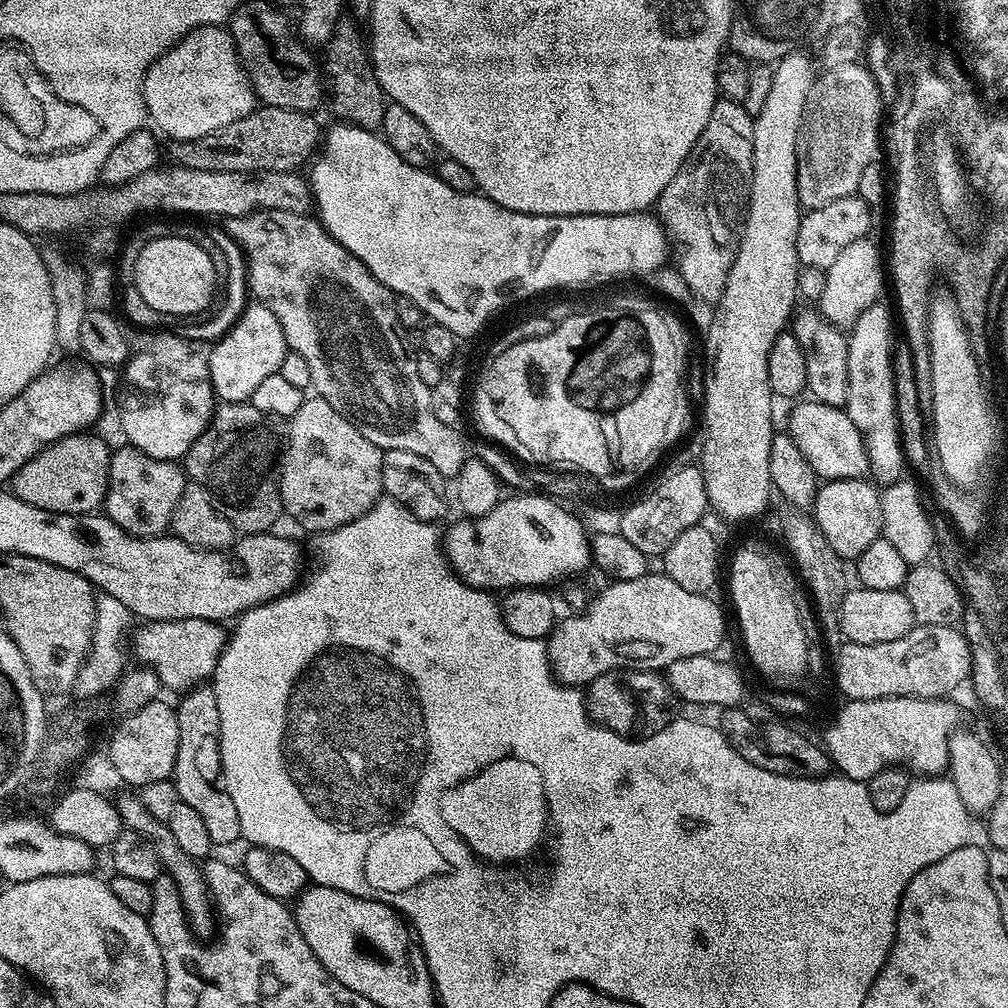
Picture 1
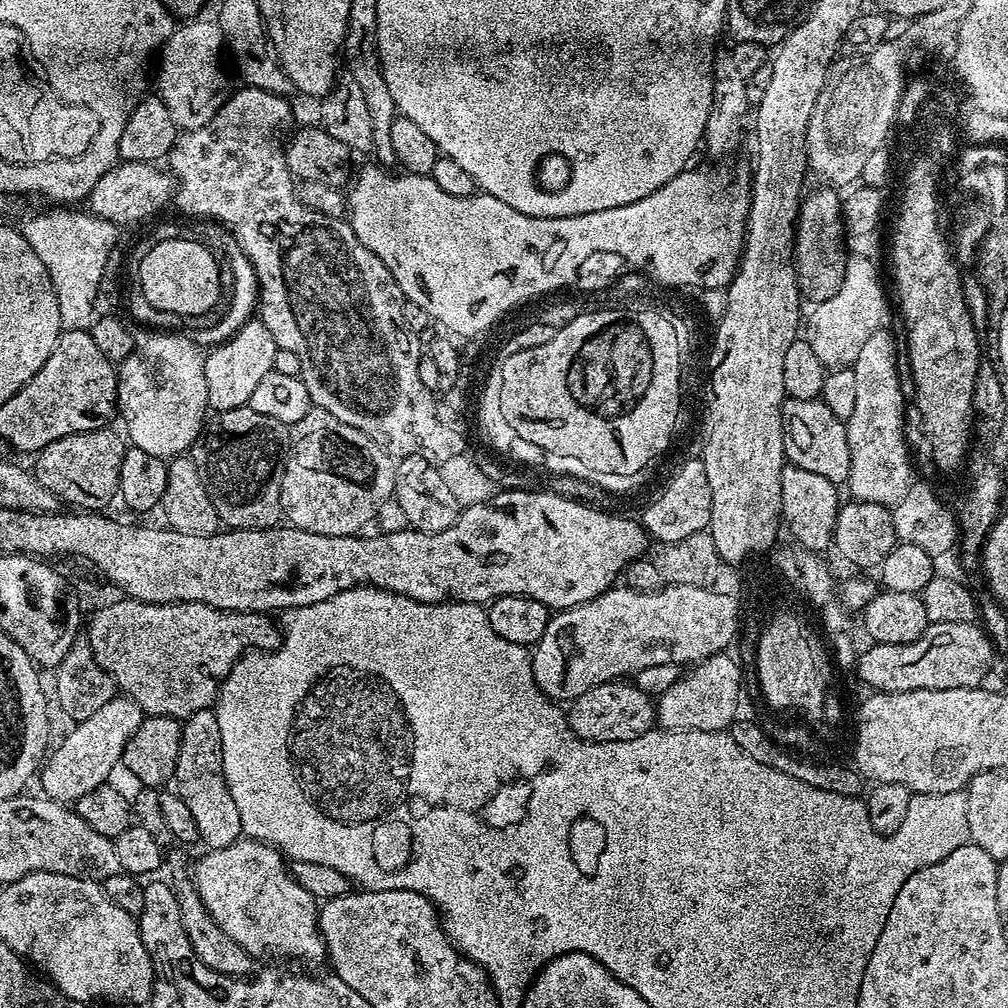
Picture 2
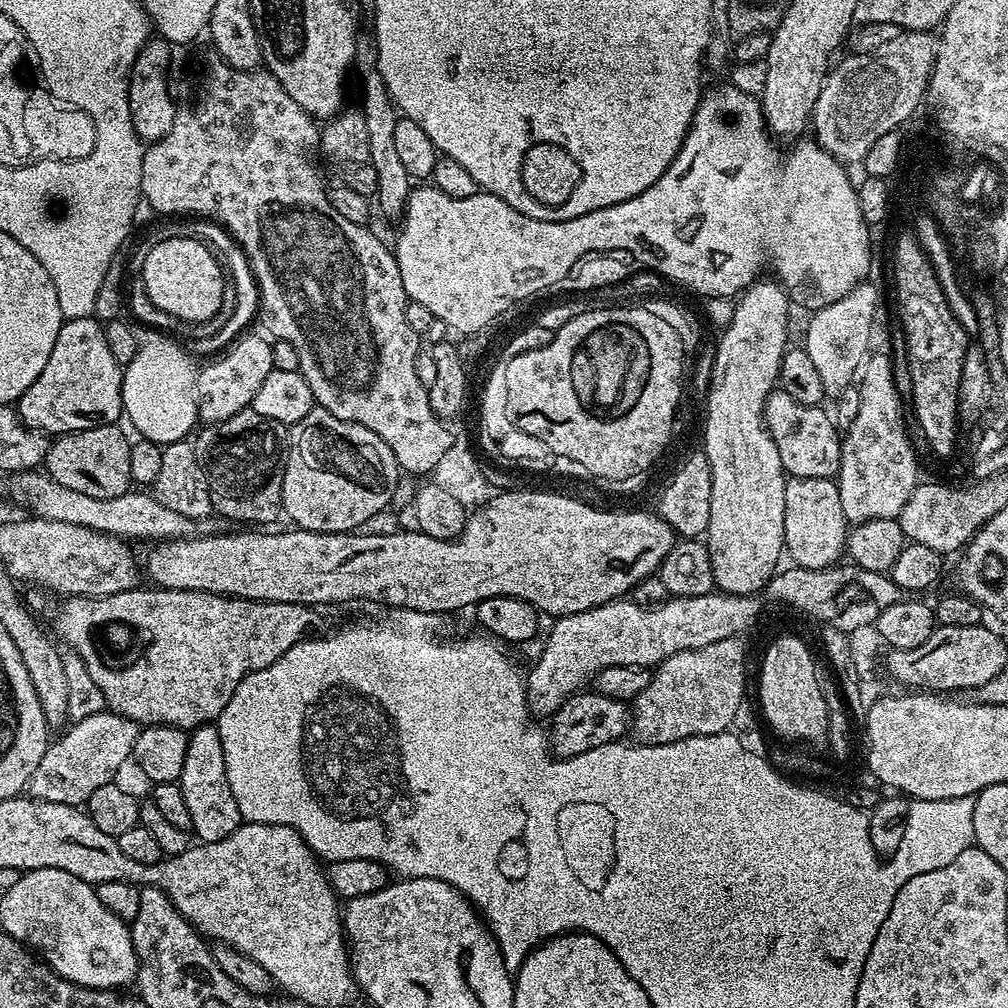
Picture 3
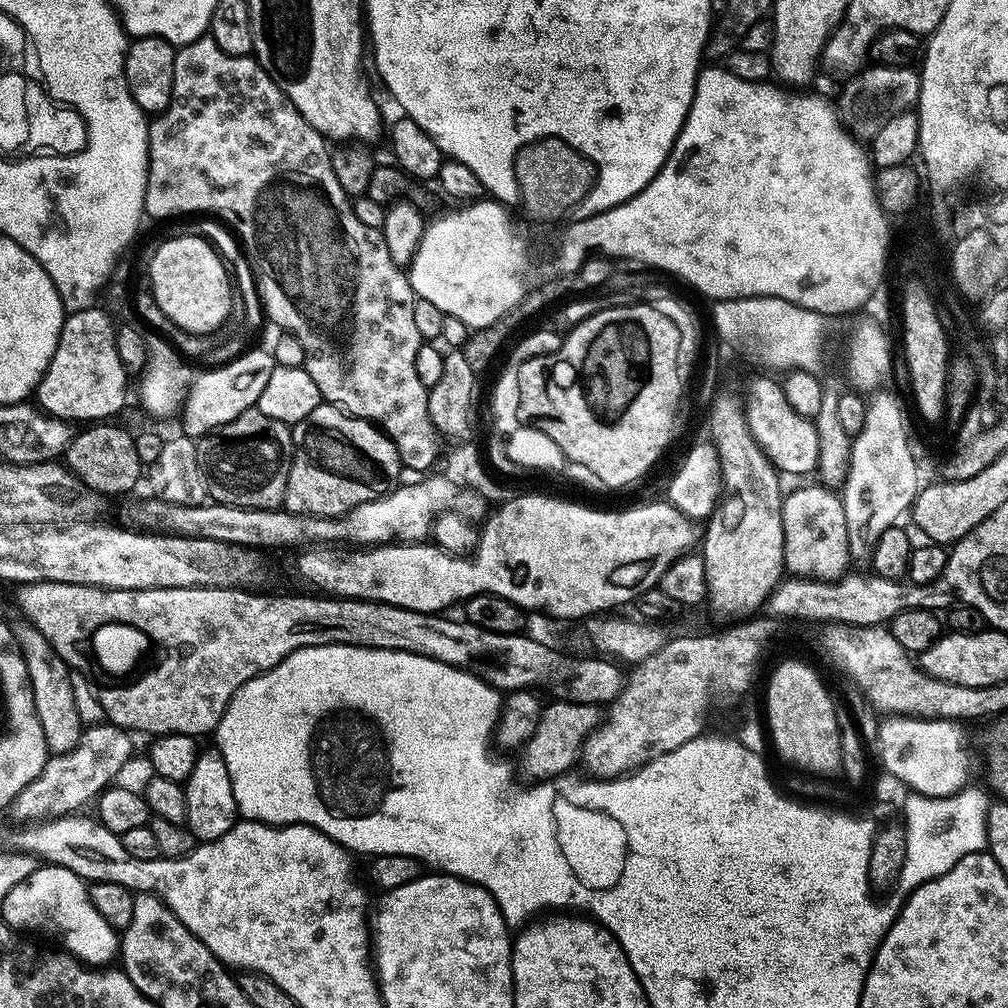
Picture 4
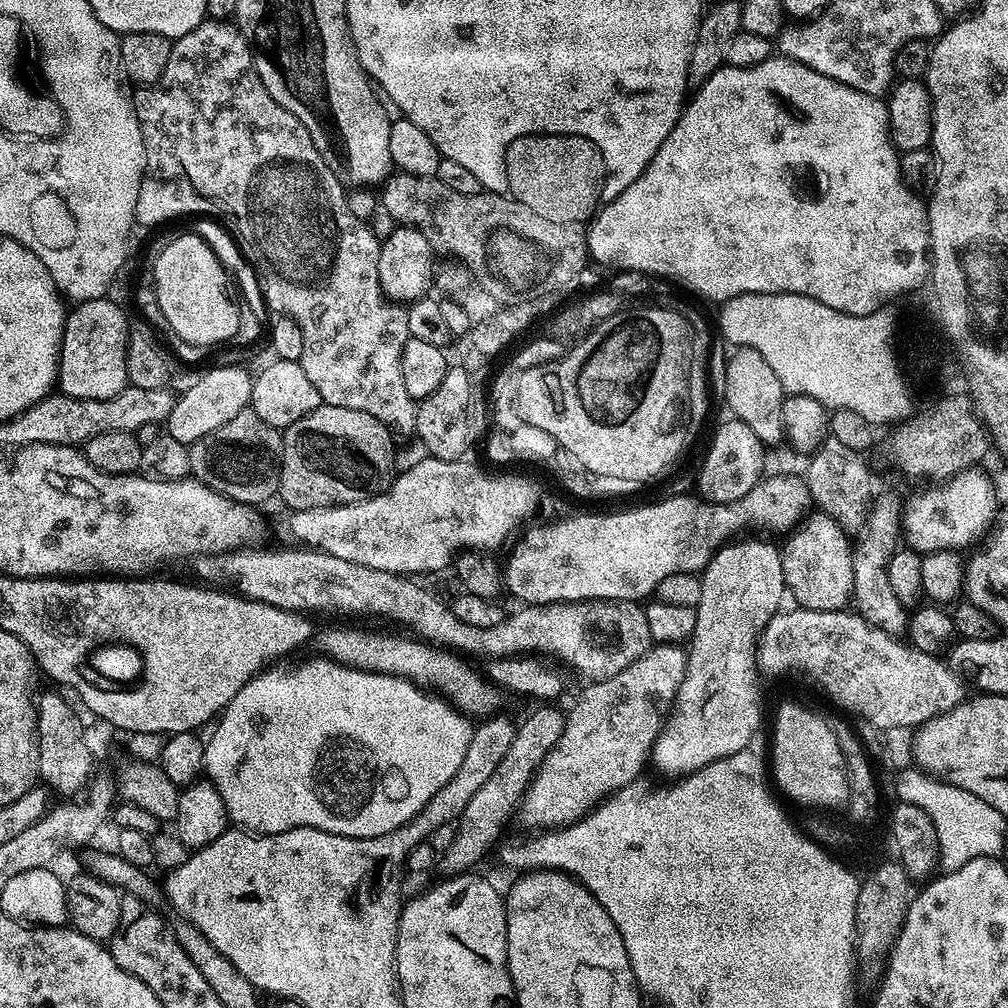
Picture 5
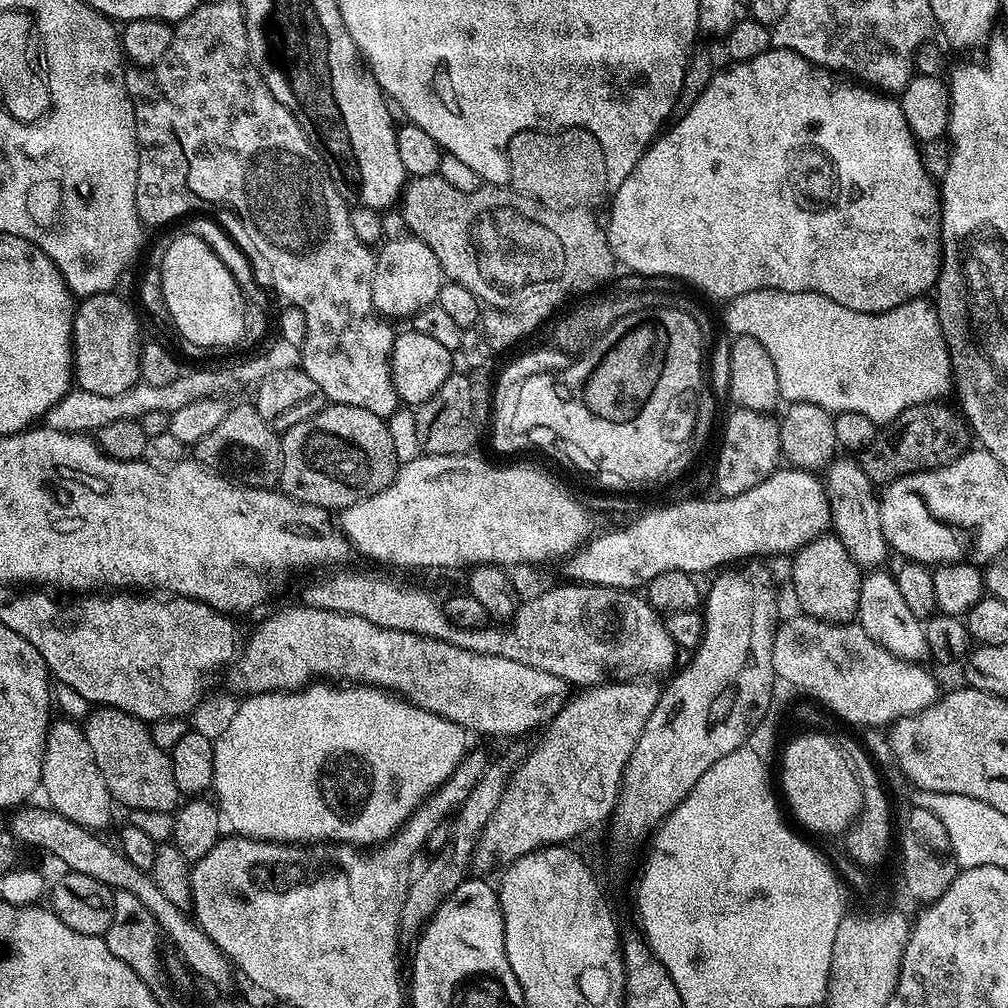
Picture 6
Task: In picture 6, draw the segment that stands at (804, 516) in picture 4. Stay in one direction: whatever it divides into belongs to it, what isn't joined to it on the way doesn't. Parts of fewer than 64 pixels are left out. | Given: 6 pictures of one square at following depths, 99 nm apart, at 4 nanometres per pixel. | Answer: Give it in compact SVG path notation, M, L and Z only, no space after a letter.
M834 534L814 538L791 557L792 588L796 591L799 611L815 620L827 620L829 624L851 621L858 610L862 569L850 558L846 546Z

